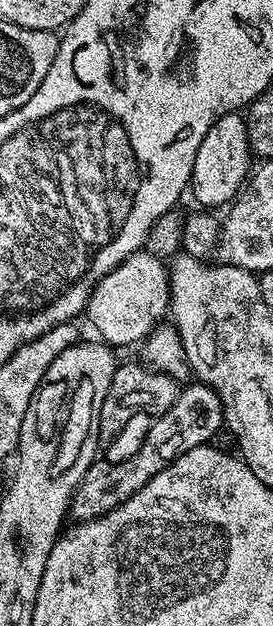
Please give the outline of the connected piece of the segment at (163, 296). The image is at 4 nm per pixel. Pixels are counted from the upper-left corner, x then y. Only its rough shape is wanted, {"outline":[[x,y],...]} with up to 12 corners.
{"outline":[[142,249],[98,281],[85,318],[135,345],[169,306],[168,268]]}

